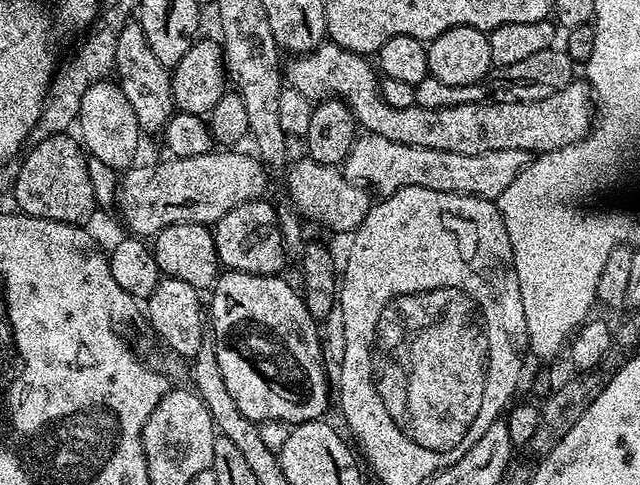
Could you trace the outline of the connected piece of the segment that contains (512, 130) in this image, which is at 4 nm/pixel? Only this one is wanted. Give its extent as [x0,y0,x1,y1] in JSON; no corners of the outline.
[283,43,595,155]

